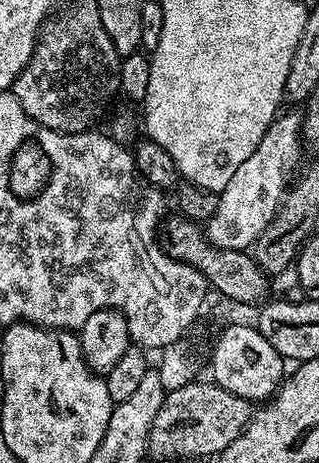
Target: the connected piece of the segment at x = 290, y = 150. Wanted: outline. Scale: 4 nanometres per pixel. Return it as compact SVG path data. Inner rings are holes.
M282 112L267 127L267 135L259 139L259 147L246 159L239 171L220 193L217 213L207 222L207 236L218 249L249 251L256 246L259 235L267 231L271 219L277 214L281 200L285 198L291 177L288 173L297 165L303 146L303 117L300 112Z

